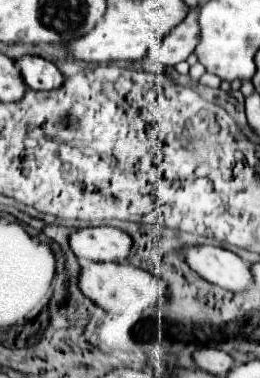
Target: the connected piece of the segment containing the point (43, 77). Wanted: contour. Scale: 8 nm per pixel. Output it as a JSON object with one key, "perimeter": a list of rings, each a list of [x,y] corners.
{"perimeter":[[[20,56],[16,60],[22,80],[32,90],[52,90],[60,86],[62,74],[60,70],[46,58],[40,56]]]}

